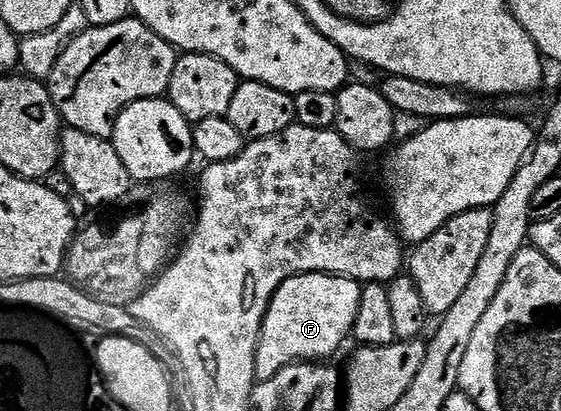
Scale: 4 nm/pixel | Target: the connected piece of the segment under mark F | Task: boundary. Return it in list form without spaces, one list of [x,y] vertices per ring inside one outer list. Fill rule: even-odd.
[[[321,271],[309,275],[295,275],[286,280],[274,293],[260,330],[260,340],[256,346],[257,380],[274,377],[291,363],[327,360],[327,355],[334,354],[344,342],[349,342],[354,317],[358,317],[361,290],[361,284],[354,279],[348,279],[344,275],[324,275]]]

